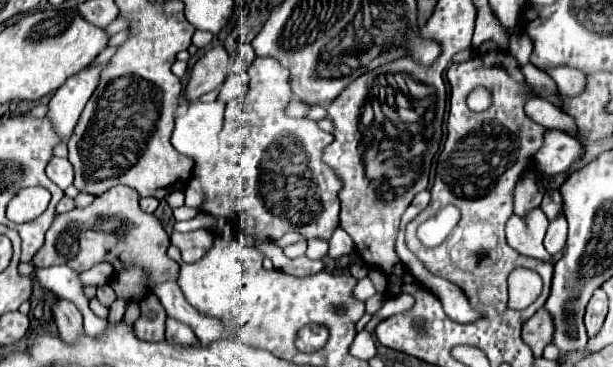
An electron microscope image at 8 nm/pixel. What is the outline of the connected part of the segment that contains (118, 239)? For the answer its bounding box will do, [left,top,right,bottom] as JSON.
[32,185,178,285]

